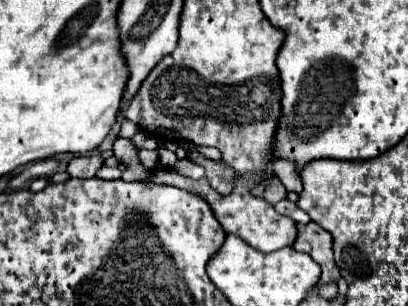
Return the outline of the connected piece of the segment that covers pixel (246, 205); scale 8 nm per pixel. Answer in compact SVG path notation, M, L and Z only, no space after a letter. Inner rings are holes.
M162 168L162 170L156 170L156 172L150 172L150 176L146 178L150 182L160 182L160 184L172 184L172 186L180 186L180 188L192 188L192 192L204 196L204 200L210 204L216 220L222 224L224 232L228 234L236 234L240 236L246 244L250 244L252 248L260 250L260 252L272 252L272 250L278 250L278 248L284 248L284 246L292 246L294 238L296 238L296 222L288 216L280 216L274 206L270 206L266 200L262 198L254 198L248 190L248 186L244 184L236 184L234 190L228 194L228 196L220 196L208 182L200 180L200 182L194 182L186 176L180 176L178 172L174 172L172 168Z

